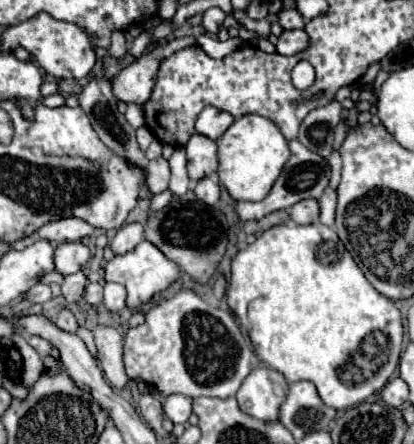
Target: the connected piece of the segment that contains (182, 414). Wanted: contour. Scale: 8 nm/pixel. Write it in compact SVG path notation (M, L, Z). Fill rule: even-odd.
M171 394L163 402L163 412L173 424L185 424L191 416L191 398L185 398L181 394Z

